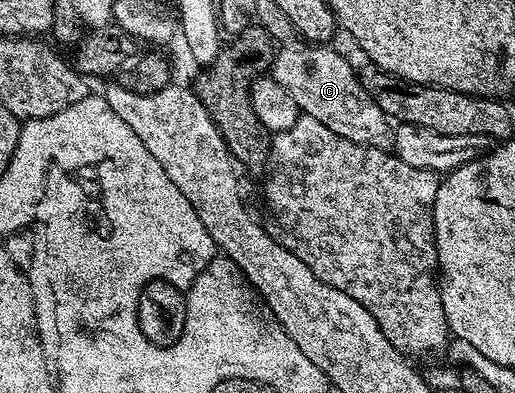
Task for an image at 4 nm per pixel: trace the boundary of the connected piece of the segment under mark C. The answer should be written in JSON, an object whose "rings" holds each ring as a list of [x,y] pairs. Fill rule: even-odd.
{"rings":[[[286,43],[276,49],[271,75],[287,94],[291,94],[291,98],[295,98],[295,106],[299,106],[302,114],[315,118],[315,122],[323,122],[327,130],[335,130],[335,134],[356,144],[381,146],[390,139],[391,124],[385,112],[375,106],[371,94],[363,90],[355,75],[355,68],[333,46]]]}

